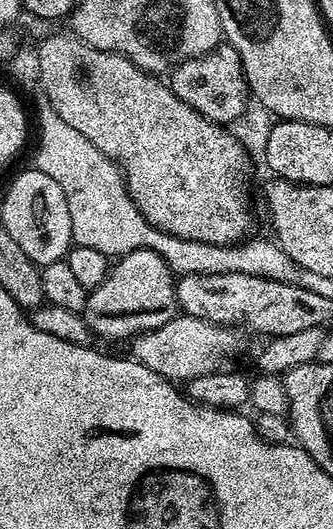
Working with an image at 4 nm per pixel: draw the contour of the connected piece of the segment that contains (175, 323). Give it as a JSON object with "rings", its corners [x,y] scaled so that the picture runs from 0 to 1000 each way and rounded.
{"rings":[[[529,595],[492,618],[417,629],[387,647],[387,673],[417,682],[444,701],[468,701],[495,720],[556,724],[601,709],[652,705],[679,679],[715,660],[715,637],[700,620],[652,614],[613,603]]]}

